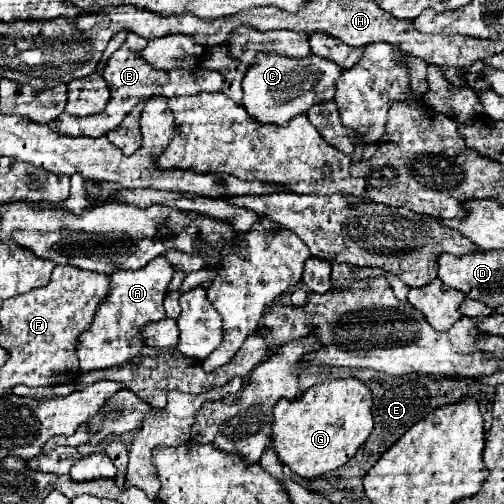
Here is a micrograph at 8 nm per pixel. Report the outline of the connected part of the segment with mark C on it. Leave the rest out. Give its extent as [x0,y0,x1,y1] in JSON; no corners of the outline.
[241,54,341,126]

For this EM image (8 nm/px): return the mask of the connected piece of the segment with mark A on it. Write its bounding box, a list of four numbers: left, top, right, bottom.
[77,256,175,372]

